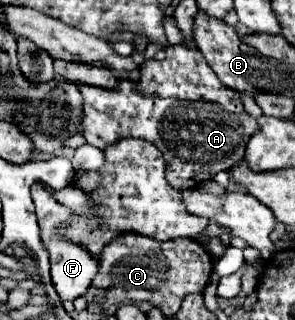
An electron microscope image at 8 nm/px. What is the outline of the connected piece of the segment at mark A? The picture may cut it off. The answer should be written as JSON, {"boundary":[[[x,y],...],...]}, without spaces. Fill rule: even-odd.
{"boundary":[[[186,45],[166,47],[166,59],[162,61],[146,59],[140,67],[138,81],[124,79],[120,81],[118,89],[94,89],[90,85],[82,85],[80,91],[84,95],[82,125],[86,142],[102,151],[124,137],[140,137],[156,143],[166,161],[166,179],[170,187],[178,191],[194,189],[202,181],[212,179],[216,173],[234,167],[242,159],[248,139],[258,131],[258,123],[256,119],[250,123],[250,115],[244,111],[238,91],[226,89],[202,53],[192,51]]]}

